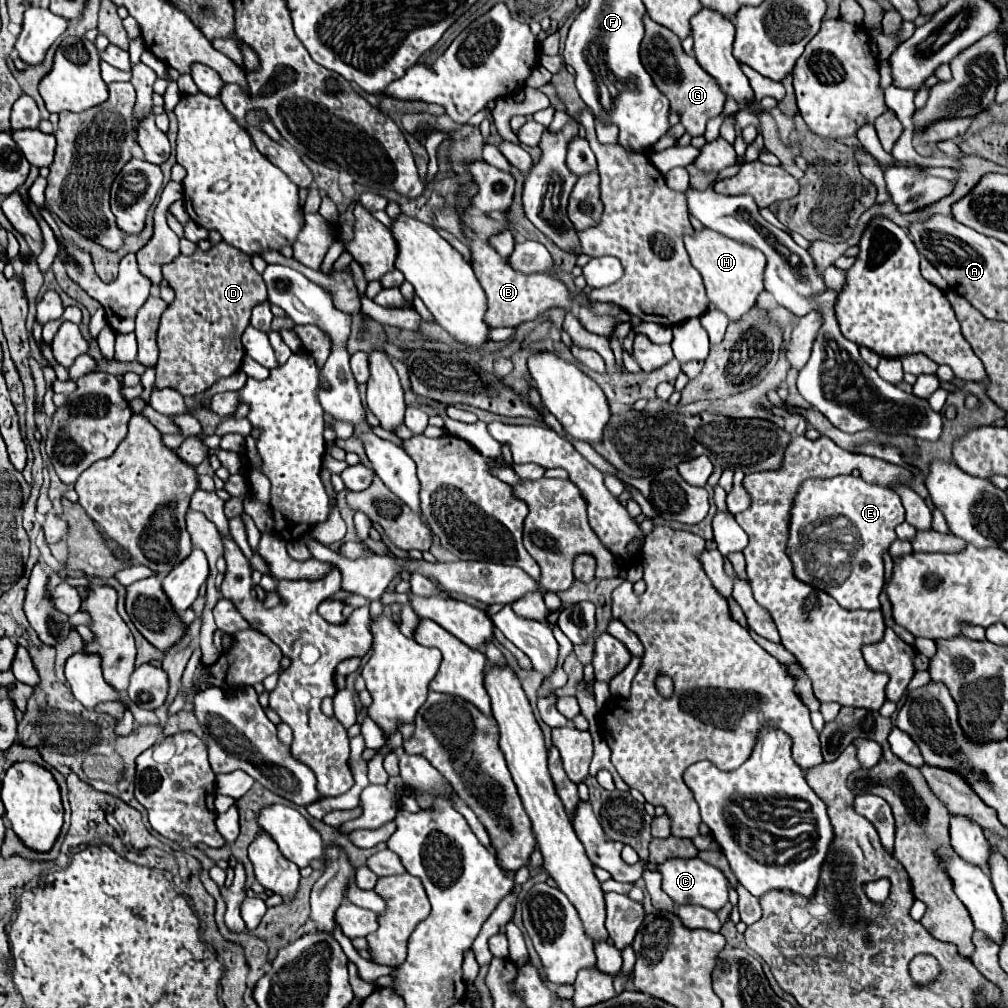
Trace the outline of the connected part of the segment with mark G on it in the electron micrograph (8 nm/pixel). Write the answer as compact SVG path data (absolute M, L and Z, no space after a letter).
M647 13L643 15L643 25L645 37L641 43L641 61L645 69L653 77L655 85L669 97L671 111L681 115L681 123L685 125L687 133L691 133L693 137L703 135L707 121L721 115L727 95L721 91L717 81L697 63L697 59L683 51L681 41L673 31L655 23Z

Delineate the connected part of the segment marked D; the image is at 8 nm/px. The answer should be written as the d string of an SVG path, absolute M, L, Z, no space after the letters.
M221 241L213 245L209 251L197 249L195 253L183 257L177 255L171 263L163 265L163 279L175 291L173 303L167 305L165 313L159 321L159 361L157 361L157 377L153 389L175 389L181 395L197 395L207 391L215 381L233 375L241 369L241 361L245 357L245 349L241 345L241 335L249 325L251 311L257 303L265 303L267 289L263 277L253 269L251 255L237 251L229 243Z

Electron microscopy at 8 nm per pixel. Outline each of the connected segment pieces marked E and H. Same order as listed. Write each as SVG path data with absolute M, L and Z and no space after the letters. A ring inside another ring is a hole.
M839 475L839 477L831 477L831 479L807 479L801 483L795 499L793 499L793 507L791 507L791 517L789 517L789 543L787 543L787 557L791 559L793 567L795 567L795 577L801 579L807 585L813 585L825 593L829 593L841 607L845 609L879 609L879 593L885 585L885 577L883 577L883 551L889 549L889 545L897 539L895 535L895 527L899 523L905 521L905 509L901 505L901 499L895 491L881 487L881 485L871 485L867 481L863 481L861 477L855 475ZM837 551L847 551L849 555L835 555Z
M707 227L695 231L693 237L687 235L685 247L691 257L691 265L703 277L709 301L719 311L723 311L731 321L737 321L745 311L749 311L755 305L757 295L763 291L761 275L765 269L765 257L761 255L761 251L735 239L729 239L725 235L719 235L717 231L711 231Z

